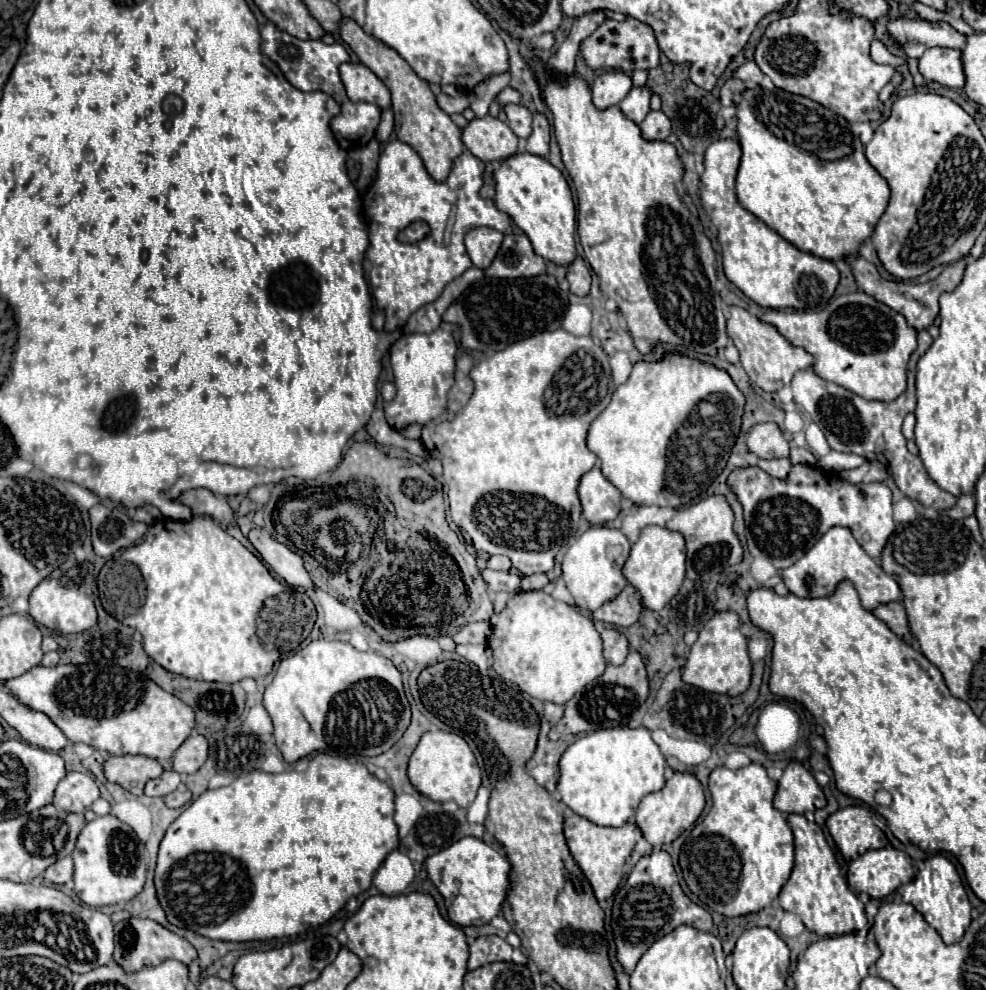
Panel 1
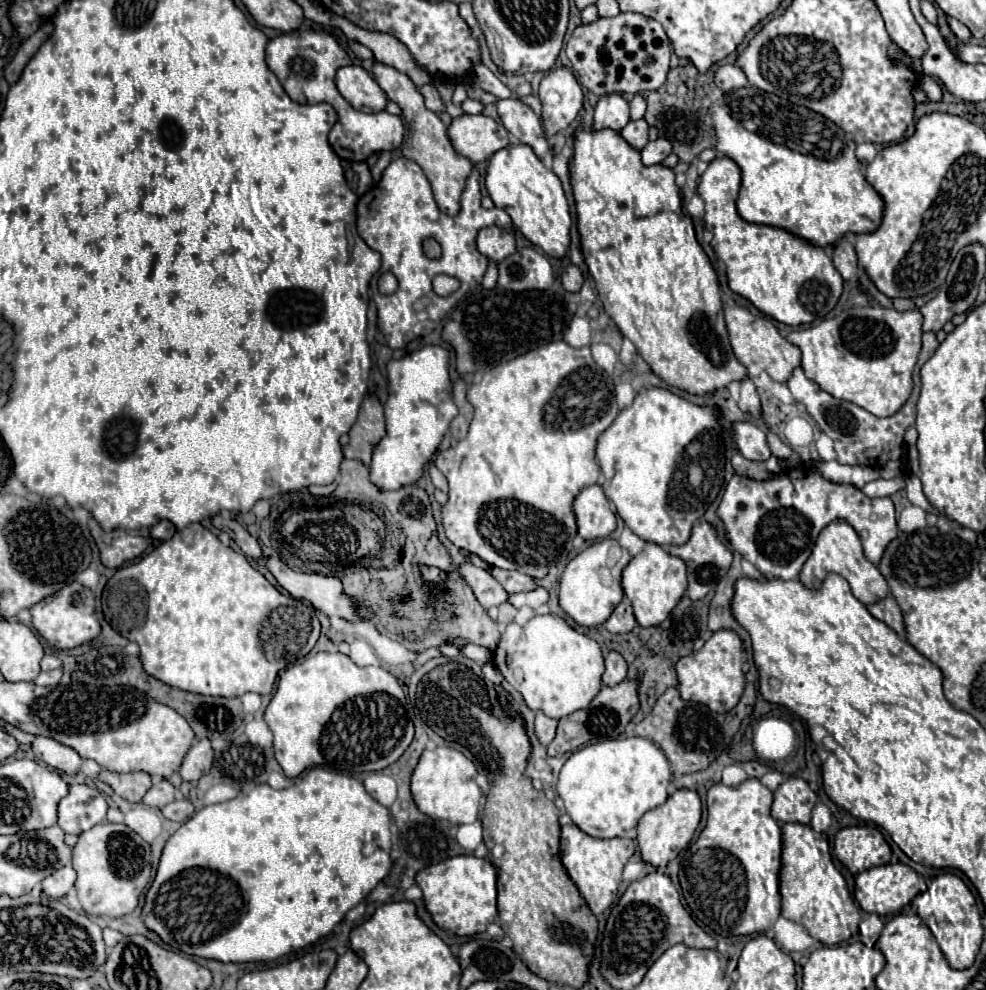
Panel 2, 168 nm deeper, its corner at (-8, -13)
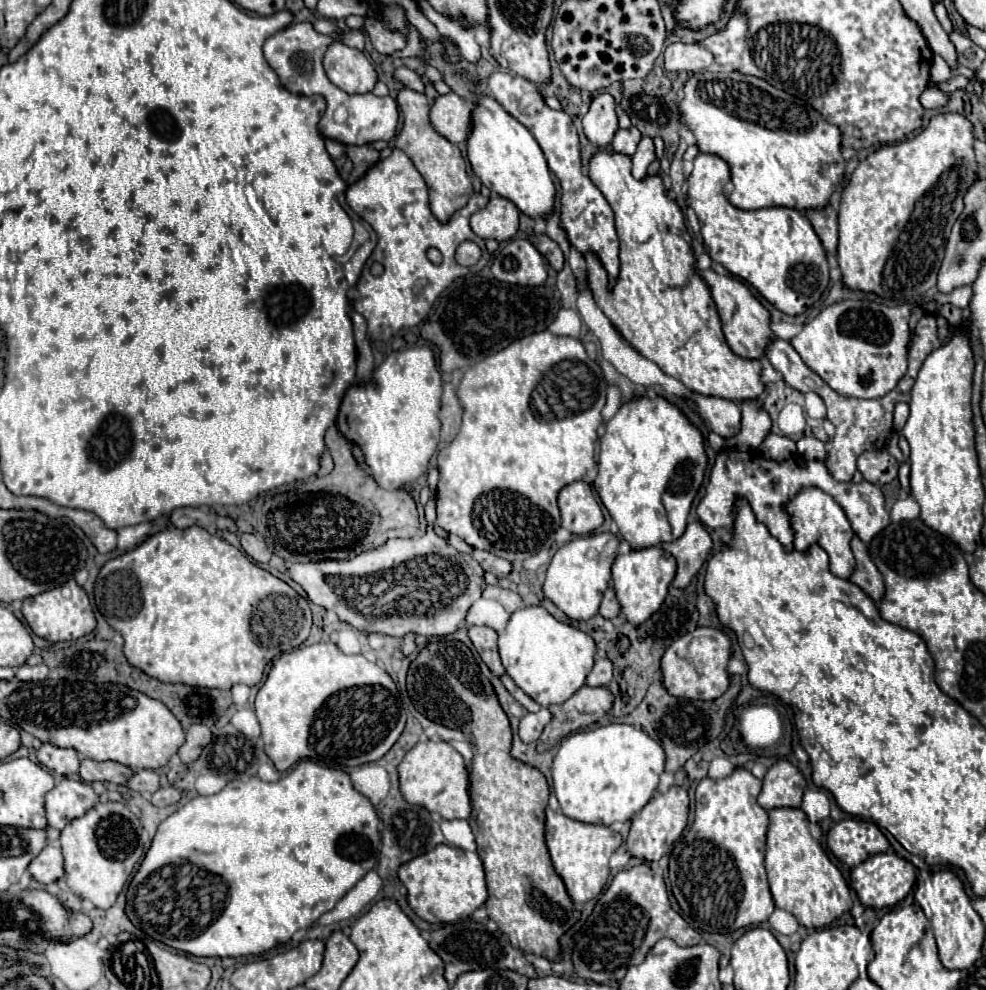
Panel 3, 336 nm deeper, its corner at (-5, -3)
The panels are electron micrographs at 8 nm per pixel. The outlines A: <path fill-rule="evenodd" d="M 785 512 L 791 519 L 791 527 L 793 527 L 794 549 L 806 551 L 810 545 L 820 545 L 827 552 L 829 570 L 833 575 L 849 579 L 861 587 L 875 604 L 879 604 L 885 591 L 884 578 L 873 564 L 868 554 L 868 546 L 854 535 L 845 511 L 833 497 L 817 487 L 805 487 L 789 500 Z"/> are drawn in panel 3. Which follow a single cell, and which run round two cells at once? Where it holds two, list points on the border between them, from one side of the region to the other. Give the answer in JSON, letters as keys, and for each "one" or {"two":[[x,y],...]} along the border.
{"A":{"two":[[853,534],[849,546],[854,566],[849,578]]}}

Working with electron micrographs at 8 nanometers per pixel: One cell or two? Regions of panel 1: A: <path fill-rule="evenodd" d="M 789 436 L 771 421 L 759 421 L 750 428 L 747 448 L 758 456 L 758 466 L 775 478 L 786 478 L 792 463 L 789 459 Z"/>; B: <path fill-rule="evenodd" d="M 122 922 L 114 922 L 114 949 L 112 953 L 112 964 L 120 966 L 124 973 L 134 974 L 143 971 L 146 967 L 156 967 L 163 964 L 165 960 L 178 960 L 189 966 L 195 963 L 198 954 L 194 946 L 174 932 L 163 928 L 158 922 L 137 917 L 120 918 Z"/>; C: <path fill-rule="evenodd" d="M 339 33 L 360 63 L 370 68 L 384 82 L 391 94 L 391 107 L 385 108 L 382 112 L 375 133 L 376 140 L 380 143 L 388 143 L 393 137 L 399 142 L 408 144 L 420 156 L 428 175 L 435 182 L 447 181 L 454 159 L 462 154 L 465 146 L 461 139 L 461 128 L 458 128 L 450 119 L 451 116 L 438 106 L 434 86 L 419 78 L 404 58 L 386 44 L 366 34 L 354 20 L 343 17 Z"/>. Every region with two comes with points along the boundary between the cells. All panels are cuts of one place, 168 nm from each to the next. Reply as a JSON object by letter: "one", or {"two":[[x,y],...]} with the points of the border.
{"A":{"two":[[788,458],[783,456],[759,459]]},"B":"one","C":{"two":[[391,106],[394,115],[393,136]]}}

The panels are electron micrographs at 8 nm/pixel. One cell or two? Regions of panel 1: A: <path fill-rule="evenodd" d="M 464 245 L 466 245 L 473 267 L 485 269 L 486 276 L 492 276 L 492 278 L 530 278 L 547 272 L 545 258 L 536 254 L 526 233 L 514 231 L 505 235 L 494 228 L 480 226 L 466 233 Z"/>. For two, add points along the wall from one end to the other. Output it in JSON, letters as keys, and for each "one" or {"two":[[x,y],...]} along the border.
{"A":{"two":[[505,235],[494,257],[485,269]]}}

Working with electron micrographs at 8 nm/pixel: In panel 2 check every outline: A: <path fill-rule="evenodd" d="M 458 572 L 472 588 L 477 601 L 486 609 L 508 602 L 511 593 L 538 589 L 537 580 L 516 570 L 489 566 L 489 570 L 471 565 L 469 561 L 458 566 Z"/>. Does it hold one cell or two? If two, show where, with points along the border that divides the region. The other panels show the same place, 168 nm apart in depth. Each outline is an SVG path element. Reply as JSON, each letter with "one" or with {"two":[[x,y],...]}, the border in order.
{"A":{"two":[[489,570],[489,574],[509,593]]}}

